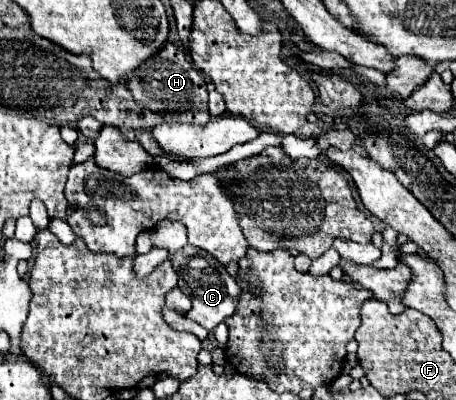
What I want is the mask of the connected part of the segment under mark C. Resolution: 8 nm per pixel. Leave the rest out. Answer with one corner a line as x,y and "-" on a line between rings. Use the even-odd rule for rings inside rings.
190,243
182,251
170,255
168,259
170,259
174,271
178,273
178,285
182,289
182,293
186,293
192,299
192,307
190,307
188,313
184,313
184,317
188,317
188,319
200,323
204,329
212,331
218,323
222,323
226,317
232,315
232,311
238,305
240,287
226,273
222,263
214,261
212,255
208,255
206,251
194,247

